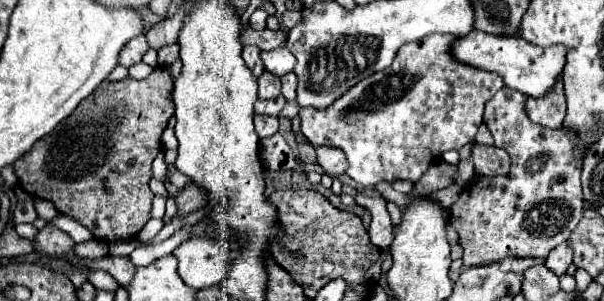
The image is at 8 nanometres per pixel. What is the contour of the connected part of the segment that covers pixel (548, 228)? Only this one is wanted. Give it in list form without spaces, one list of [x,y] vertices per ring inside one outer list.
[[[502,87],[494,99],[486,103],[484,125],[490,129],[494,137],[494,147],[508,151],[510,155],[510,173],[504,177],[490,179],[474,179],[460,193],[460,199],[450,207],[450,223],[456,227],[460,235],[460,245],[464,249],[464,267],[488,265],[506,257],[548,257],[548,253],[564,243],[574,227],[578,225],[584,213],[584,199],[580,187],[580,165],[578,165],[578,133],[572,129],[546,129],[542,125],[534,125],[526,111],[526,95]]]

